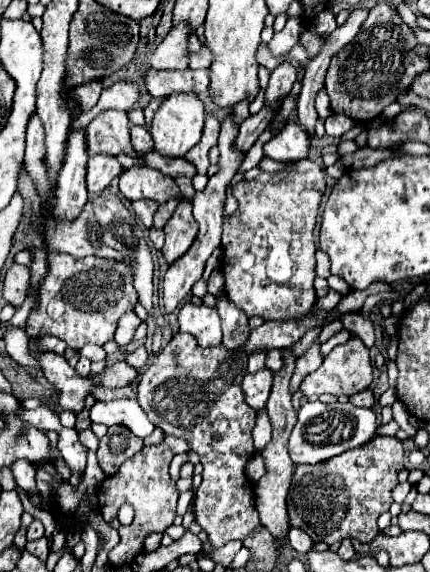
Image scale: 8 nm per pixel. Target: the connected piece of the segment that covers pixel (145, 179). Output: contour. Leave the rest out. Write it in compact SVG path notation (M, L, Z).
M145 165L123 171L119 177L119 191L129 201L153 199L157 203L165 203L167 199L181 195L171 177L163 177L163 173Z

